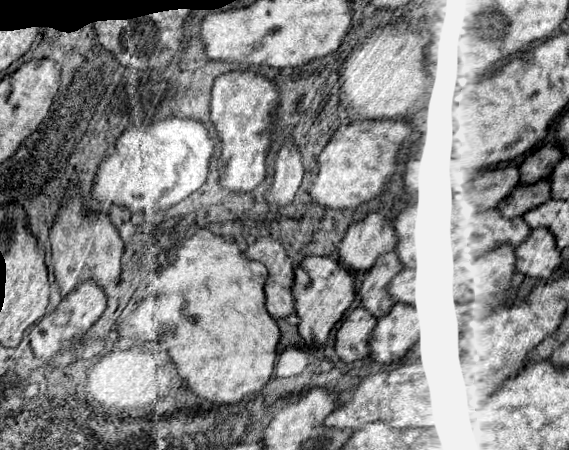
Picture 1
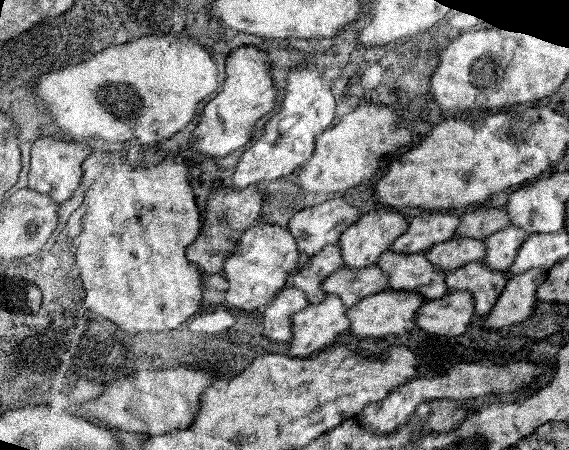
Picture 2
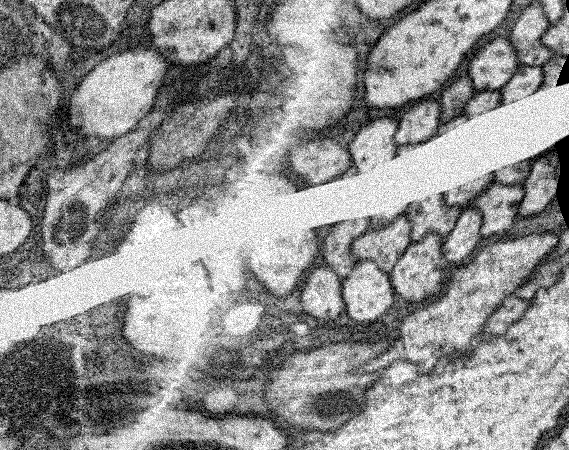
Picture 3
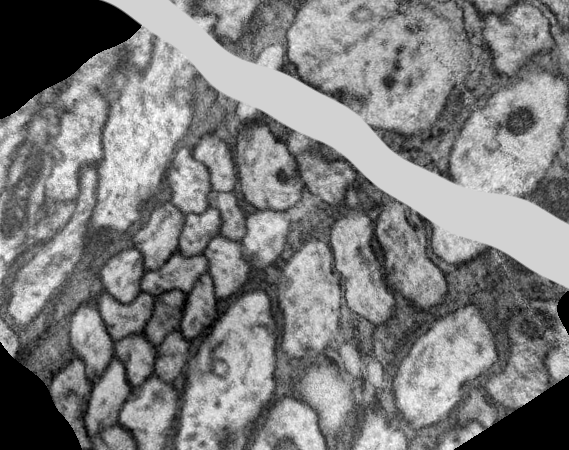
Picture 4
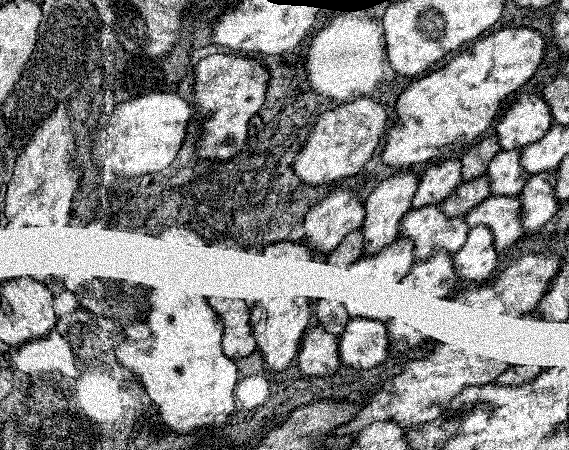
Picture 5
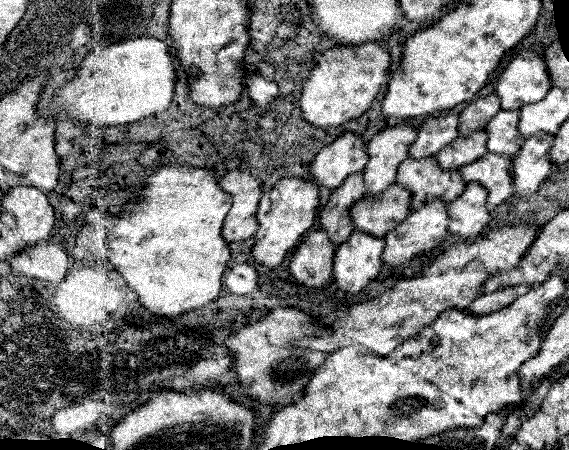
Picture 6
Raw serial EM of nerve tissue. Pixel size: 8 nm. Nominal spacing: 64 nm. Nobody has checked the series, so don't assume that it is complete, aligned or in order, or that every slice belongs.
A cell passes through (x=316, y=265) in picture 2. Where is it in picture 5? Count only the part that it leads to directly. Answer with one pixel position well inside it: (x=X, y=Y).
(x=330, y=308)

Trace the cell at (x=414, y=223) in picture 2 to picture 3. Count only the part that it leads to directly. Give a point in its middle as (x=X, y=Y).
(x=420, y=124)

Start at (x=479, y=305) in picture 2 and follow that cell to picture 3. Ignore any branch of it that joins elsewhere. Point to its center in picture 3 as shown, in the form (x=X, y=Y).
(x=500, y=204)

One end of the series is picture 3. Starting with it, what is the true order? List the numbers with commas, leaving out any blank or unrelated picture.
3, 5, 6, 1, 4, 2

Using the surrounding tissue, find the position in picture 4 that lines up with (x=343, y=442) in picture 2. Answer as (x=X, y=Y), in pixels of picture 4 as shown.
(x=87, y=126)

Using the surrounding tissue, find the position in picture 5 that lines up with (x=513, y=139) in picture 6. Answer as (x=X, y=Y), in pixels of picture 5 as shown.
(x=510, y=181)

